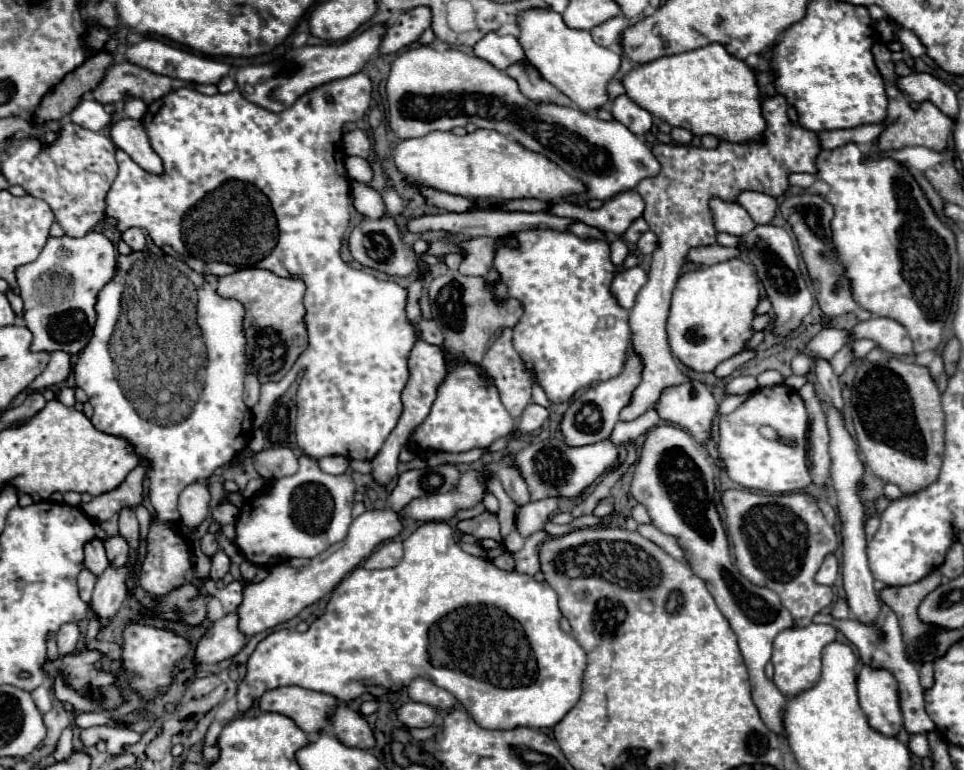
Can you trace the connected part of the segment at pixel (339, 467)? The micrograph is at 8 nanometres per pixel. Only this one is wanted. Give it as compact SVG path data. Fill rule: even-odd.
M323 457L323 459L319 461L319 467L321 467L323 471L341 475L341 473L345 473L345 471L349 469L349 459L347 459L347 457L327 457L327 459Z

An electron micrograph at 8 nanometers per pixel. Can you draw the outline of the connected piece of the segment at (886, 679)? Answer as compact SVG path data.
M861 665L857 693L869 725L883 735L895 737L903 725L903 713L899 707L899 687L891 671Z

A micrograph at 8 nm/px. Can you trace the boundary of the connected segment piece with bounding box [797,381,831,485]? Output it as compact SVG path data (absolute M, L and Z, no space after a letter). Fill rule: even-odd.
M809 381L799 391L805 407L809 411L809 465L813 483L825 485L829 477L831 457L829 457L829 427L825 425L825 405L815 393L815 385Z

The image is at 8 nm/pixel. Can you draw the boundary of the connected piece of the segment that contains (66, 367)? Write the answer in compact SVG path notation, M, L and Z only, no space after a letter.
M55 351L51 355L51 361L49 361L47 369L29 385L29 389L39 391L39 389L51 387L55 383L61 383L69 377L69 373L71 373L71 357L63 351Z

